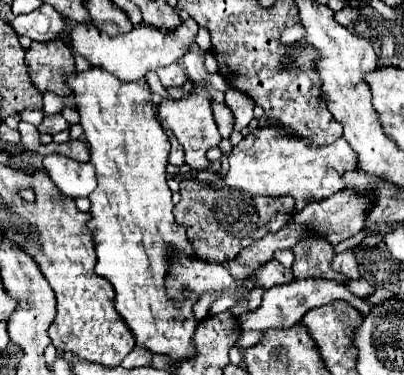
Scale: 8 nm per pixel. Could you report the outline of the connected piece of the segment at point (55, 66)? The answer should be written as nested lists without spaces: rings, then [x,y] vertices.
[[[55,39],[49,43],[31,43],[27,49],[27,67],[31,83],[41,93],[51,91],[59,97],[71,95],[65,75],[75,73],[75,57],[63,41]]]

